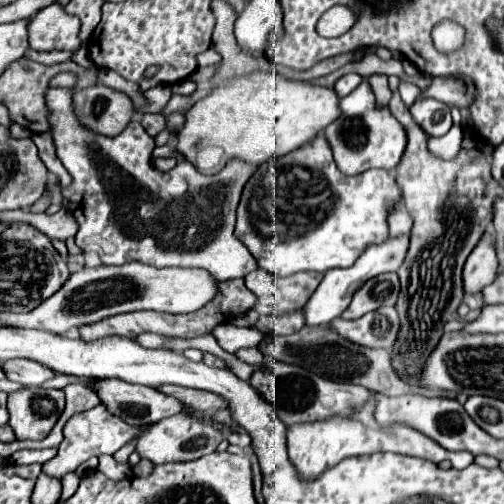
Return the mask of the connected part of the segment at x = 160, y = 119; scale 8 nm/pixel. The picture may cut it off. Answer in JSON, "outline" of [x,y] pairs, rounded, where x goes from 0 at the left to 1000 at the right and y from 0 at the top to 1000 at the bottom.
{"outline":[[[282,226],[278,246],[298,270],[313,270],[329,254],[329,234],[321,226]]]}

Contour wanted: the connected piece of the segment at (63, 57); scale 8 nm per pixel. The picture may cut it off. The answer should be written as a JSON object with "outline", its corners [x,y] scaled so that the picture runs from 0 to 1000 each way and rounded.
{"outline":[[[52,99],[52,115],[56,119],[71,119],[83,127],[111,127],[111,123],[131,123],[139,119],[143,103],[67,103],[67,99]]]}

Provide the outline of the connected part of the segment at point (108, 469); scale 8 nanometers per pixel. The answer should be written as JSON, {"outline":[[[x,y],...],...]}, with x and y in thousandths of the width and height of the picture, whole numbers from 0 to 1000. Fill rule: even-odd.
{"outline":[[[202,905],[198,909],[198,937],[210,940],[214,948],[222,948],[222,952],[246,952],[262,940],[254,921],[230,921],[222,905]]]}

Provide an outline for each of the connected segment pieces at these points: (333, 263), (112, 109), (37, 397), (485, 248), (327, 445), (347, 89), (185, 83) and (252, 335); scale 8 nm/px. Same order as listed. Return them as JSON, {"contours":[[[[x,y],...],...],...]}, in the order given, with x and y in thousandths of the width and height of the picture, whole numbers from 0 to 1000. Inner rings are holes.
{"contours":[[[[631,270],[587,302],[516,325],[480,381],[468,468],[488,484],[512,528],[540,540],[544,548],[690,532],[706,520],[726,488],[754,484],[770,472],[770,413],[790,393],[794,377],[766,337],[726,337],[710,349],[679,349],[679,341],[663,325],[651,278]]],[[[198,167],[155,179],[147,187],[147,210],[155,234],[175,254],[214,270],[238,266],[270,222],[254,187]]],[[[44,770],[16,782],[20,845],[36,873],[83,873],[127,813],[127,778],[107,770]]],[[[972,456],[960,460],[952,472],[952,484],[937,496],[921,524],[921,575],[925,579],[952,579],[960,567],[968,567],[984,544],[988,544],[988,508],[984,508],[984,484],[976,476]]],[[[730,798],[714,817],[706,817],[702,829],[659,829],[659,833],[635,833],[623,841],[583,841],[571,853],[571,905],[595,952],[615,956],[631,948],[631,940],[663,929],[683,909],[746,901],[746,897],[786,897],[786,901],[841,909],[853,917],[893,913],[897,925],[913,933],[940,917],[940,905],[933,897],[881,893],[861,873],[849,873],[841,861],[810,845],[750,845],[746,833],[738,829],[738,813],[742,813],[742,802]]],[[[694,143],[694,147],[679,151],[679,155],[663,167],[663,179],[667,179],[667,187],[671,187],[675,194],[683,194],[683,190],[690,190],[710,167],[714,167],[714,151],[702,147],[702,143]]],[[[369,155],[369,159],[357,159],[353,167],[341,167],[341,183],[373,190],[373,187],[381,187],[389,179],[389,171],[393,171],[393,163],[385,163],[381,155]]],[[[433,643],[421,655],[421,663],[433,675],[433,683],[456,702],[464,702],[476,690],[512,687],[512,679],[516,679],[512,655],[504,655],[504,651],[476,651],[476,647],[464,647],[464,643]]]]}

